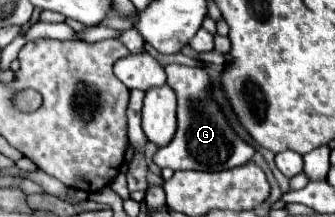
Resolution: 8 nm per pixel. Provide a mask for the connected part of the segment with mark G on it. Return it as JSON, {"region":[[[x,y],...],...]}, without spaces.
{"region":[[[166,65],[168,85],[176,93],[178,101],[178,129],[174,139],[154,153],[154,163],[172,171],[180,169],[198,169],[198,171],[224,171],[238,165],[244,165],[252,159],[256,149],[240,139],[230,127],[222,107],[212,97],[212,79],[204,67],[184,67],[184,65]]]}

